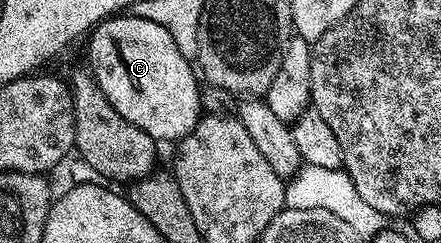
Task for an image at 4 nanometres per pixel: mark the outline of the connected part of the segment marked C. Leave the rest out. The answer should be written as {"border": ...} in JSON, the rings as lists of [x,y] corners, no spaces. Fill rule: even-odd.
{"border":[[[113,16],[95,27],[86,41],[90,73],[122,120],[130,120],[130,124],[161,143],[175,143],[195,128],[202,117],[199,104],[202,86],[199,81],[196,83],[198,74],[193,63],[178,52],[174,36],[162,24]]]}

